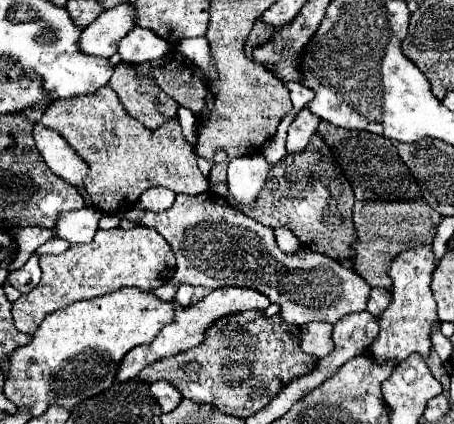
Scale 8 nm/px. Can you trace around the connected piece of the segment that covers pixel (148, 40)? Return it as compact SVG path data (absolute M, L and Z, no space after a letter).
M133 27L121 41L119 41L119 55L127 63L147 63L153 59L163 57L171 49L171 43L157 37L153 31L143 27Z

